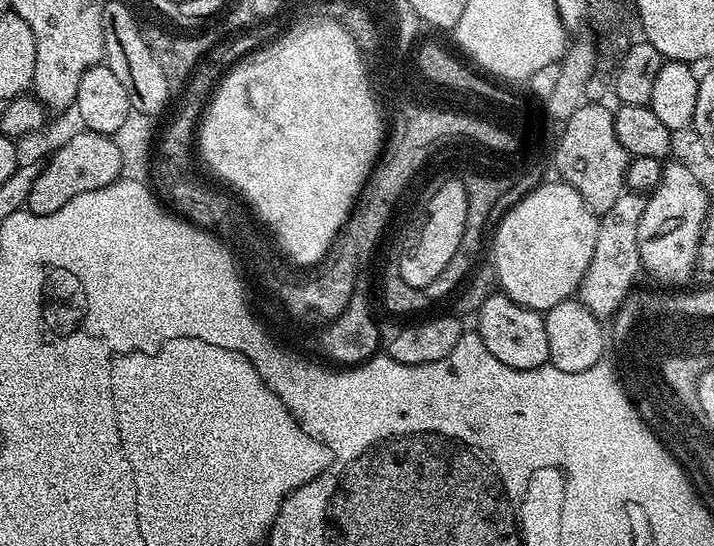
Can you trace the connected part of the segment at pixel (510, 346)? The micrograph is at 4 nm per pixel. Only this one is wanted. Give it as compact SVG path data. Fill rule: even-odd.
M493 294L486 299L475 317L475 331L480 333L486 350L514 370L534 370L548 364L550 345L546 338L546 322L543 315L532 308L522 306L503 294Z

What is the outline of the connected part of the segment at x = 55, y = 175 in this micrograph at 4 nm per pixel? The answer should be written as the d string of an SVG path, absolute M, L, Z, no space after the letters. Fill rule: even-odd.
M79 130L41 167L38 178L34 178L34 187L30 190L27 211L45 216L54 214L54 210L62 210L70 198L78 198L78 194L90 194L94 190L102 190L108 180L115 176L120 160L116 148L109 143L111 137L97 132Z

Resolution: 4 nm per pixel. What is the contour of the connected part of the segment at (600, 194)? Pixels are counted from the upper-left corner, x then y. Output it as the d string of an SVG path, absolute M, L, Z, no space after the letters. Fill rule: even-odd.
M585 102L574 115L563 122L568 126L568 135L560 137L559 144L554 148L556 168L560 171L559 179L574 190L578 190L578 194L582 194L590 211L603 214L606 210L610 210L610 206L614 206L614 202L618 202L618 198L626 190L625 176L630 161L628 152L622 146L622 142L618 140L618 134L614 128L613 109L603 103Z

